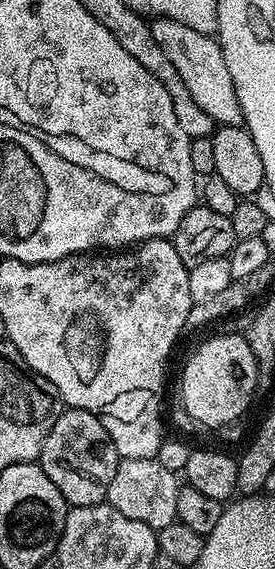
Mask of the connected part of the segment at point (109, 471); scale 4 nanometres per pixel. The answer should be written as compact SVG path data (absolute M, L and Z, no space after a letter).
M66 407L44 439L40 464L44 475L48 475L64 495L67 506L73 507L105 502L108 483L112 483L112 475L116 475L119 460L101 417L83 409Z

